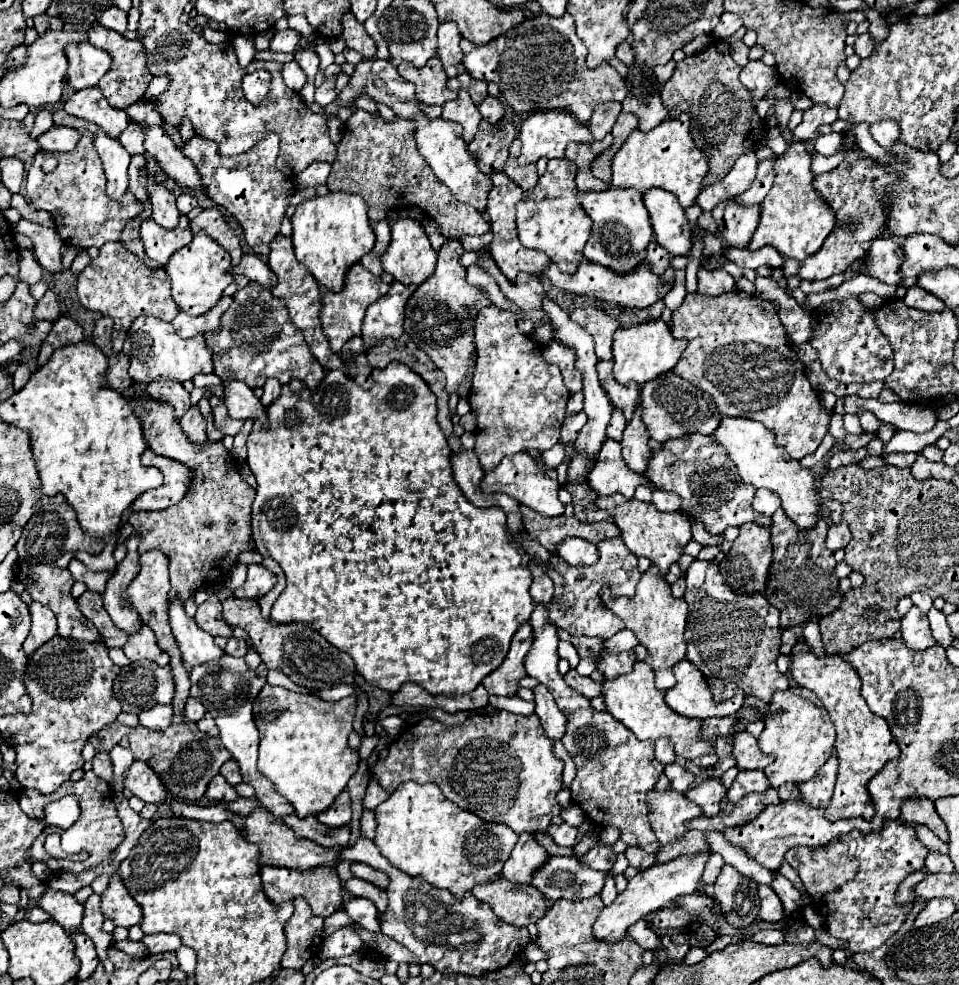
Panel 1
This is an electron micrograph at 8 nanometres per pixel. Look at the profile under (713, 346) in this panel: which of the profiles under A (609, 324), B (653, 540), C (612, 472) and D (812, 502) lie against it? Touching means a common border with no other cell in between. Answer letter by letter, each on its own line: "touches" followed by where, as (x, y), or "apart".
A: apart
B: apart
C: apart
D: touches (768, 429)

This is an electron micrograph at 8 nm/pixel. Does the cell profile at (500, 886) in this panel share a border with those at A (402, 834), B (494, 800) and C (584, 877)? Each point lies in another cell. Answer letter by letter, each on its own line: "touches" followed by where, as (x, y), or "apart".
A: touches (486, 883)
B: apart
C: touches (540, 891)

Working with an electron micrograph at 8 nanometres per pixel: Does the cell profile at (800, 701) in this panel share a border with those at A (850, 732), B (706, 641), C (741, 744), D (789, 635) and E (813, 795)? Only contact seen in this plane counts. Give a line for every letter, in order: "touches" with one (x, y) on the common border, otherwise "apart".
A: touches (824, 709)
B: touches (779, 690)
C: touches (765, 753)
D: apart
E: touches (816, 770)

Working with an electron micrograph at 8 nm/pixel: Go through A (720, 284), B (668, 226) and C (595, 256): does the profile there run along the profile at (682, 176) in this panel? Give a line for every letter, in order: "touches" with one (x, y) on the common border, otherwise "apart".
A: apart
B: touches (666, 191)
C: touches (628, 187)

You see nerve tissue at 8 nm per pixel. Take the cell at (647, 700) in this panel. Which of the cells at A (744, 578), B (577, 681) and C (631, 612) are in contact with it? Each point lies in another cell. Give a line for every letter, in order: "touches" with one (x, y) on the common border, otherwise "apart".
A: apart
B: touches (603, 688)
C: touches (655, 676)

